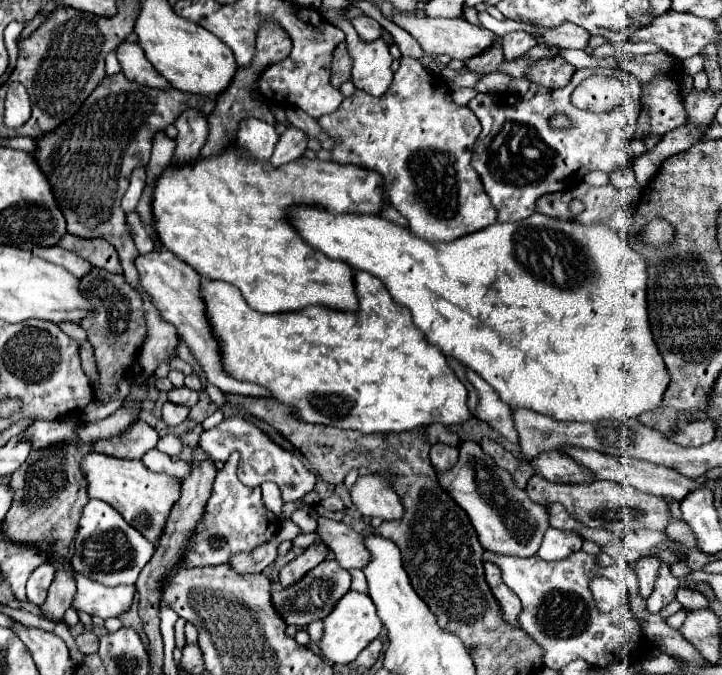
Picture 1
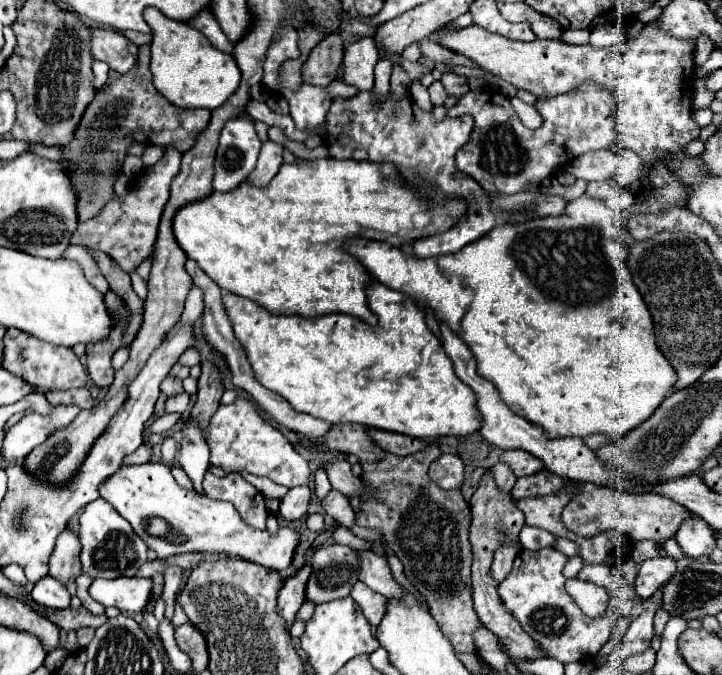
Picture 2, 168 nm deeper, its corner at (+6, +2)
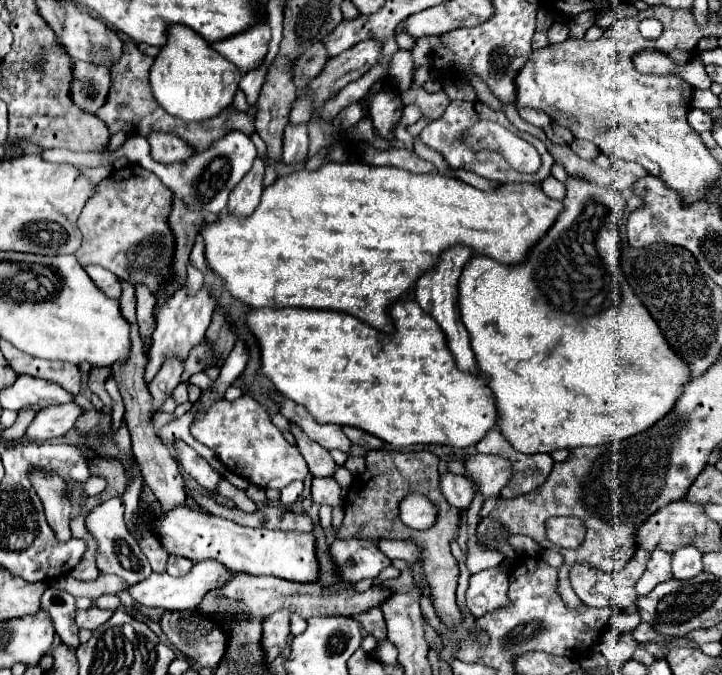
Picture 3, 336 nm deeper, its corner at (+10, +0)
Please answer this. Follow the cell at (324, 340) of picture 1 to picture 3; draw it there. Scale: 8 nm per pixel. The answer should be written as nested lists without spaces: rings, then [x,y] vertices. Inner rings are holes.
[[[413,299],[407,301],[399,301],[391,307],[391,319],[395,323],[395,331],[393,333],[383,333],[377,331],[373,327],[369,327],[367,323],[359,321],[353,315],[341,313],[341,311],[317,311],[317,309],[251,309],[251,313],[247,315],[247,327],[251,329],[251,333],[259,339],[261,345],[261,369],[265,373],[265,377],[269,377],[275,387],[289,397],[291,401],[297,401],[299,405],[307,407],[307,411],[317,417],[319,423],[337,423],[337,425],[351,425],[357,429],[363,429],[375,437],[379,437],[381,441],[389,443],[395,449],[401,447],[409,447],[409,445],[451,445],[451,447],[469,447],[475,445],[477,441],[481,441],[485,437],[485,433],[489,429],[495,427],[497,423],[497,409],[493,409],[493,393],[489,389],[489,379],[485,373],[481,373],[481,377],[473,377],[473,373],[461,373],[453,361],[453,355],[447,347],[447,339],[445,333],[441,331],[441,327],[437,325],[437,321],[433,321],[429,317],[429,313],[425,313]]]

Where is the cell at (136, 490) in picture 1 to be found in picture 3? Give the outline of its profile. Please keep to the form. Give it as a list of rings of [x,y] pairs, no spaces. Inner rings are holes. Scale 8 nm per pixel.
[[[175,507],[169,513],[161,513],[161,517],[153,519],[153,525],[163,547],[171,555],[181,555],[195,563],[203,559],[217,559],[233,573],[247,573],[257,577],[271,575],[297,583],[315,583],[319,579],[319,559],[313,533],[249,529],[229,519],[201,513],[189,507]]]

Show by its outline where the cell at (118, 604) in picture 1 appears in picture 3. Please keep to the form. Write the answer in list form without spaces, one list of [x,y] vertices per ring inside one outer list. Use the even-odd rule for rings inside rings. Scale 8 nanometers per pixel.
[[[199,561],[191,567],[187,575],[181,575],[181,577],[171,577],[167,573],[153,573],[149,579],[129,587],[129,595],[145,607],[159,607],[163,611],[191,609],[191,607],[197,607],[209,591],[225,585],[229,577],[231,577],[231,571],[225,569],[225,565],[221,565],[219,561]]]

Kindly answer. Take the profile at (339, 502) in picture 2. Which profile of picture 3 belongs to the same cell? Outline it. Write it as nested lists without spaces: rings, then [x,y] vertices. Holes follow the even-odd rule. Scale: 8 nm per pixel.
[[[315,477],[313,479],[313,501],[319,505],[341,505],[341,487],[333,477]]]

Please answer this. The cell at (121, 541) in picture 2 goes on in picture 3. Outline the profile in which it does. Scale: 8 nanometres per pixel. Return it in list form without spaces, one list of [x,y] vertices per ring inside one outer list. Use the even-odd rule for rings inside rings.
[[[109,499],[103,505],[95,507],[93,513],[89,513],[87,529],[89,529],[89,533],[95,537],[95,541],[99,545],[99,551],[97,551],[97,569],[101,573],[113,573],[113,575],[125,579],[129,585],[135,585],[135,583],[143,581],[145,577],[149,577],[153,571],[151,571],[151,565],[149,565],[147,557],[139,549],[137,539],[125,527],[123,511],[125,511],[123,499]]]

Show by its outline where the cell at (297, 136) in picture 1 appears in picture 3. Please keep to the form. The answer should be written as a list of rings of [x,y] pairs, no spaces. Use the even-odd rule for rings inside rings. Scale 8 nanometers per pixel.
[[[257,157],[251,171],[239,181],[239,185],[229,195],[227,211],[237,217],[249,217],[261,199],[263,193],[263,175],[265,175],[265,163]]]

